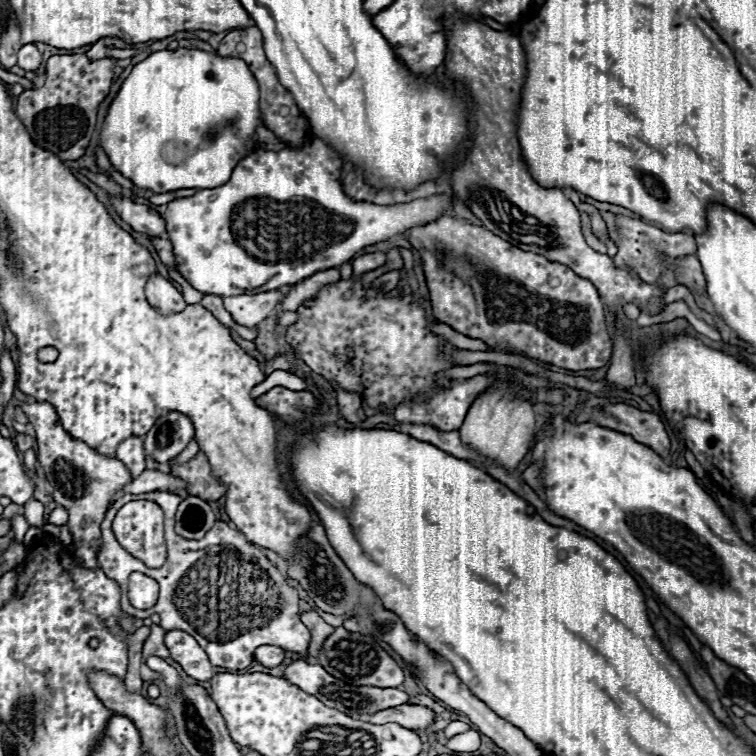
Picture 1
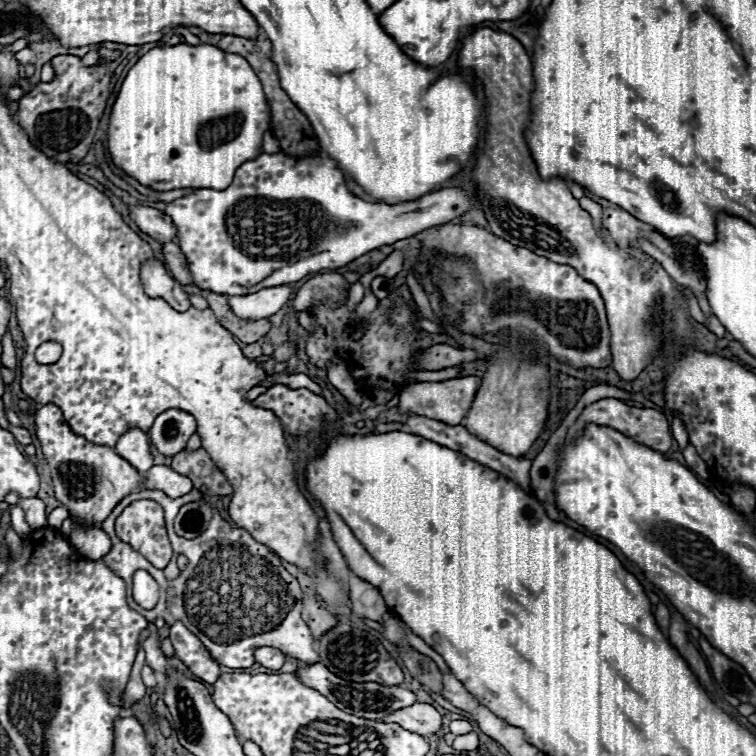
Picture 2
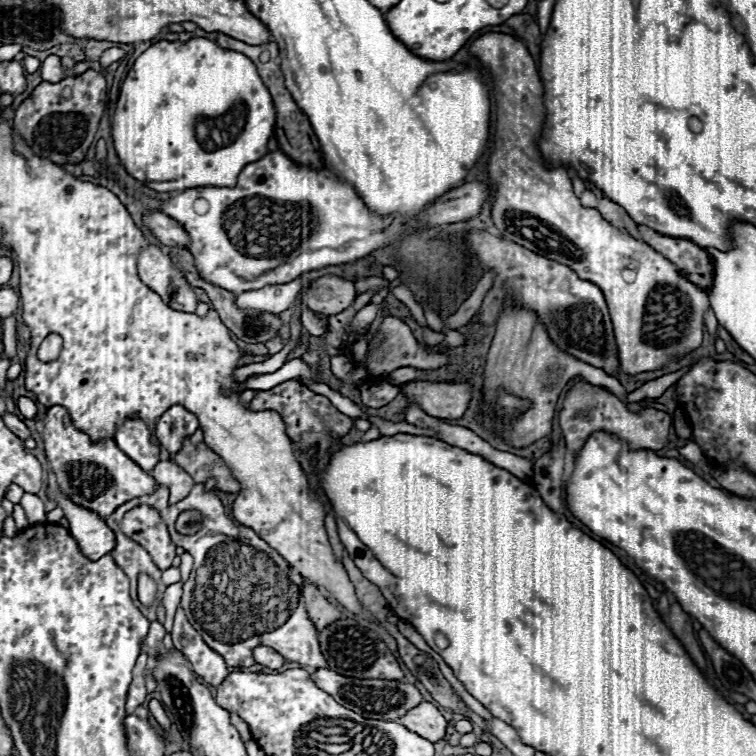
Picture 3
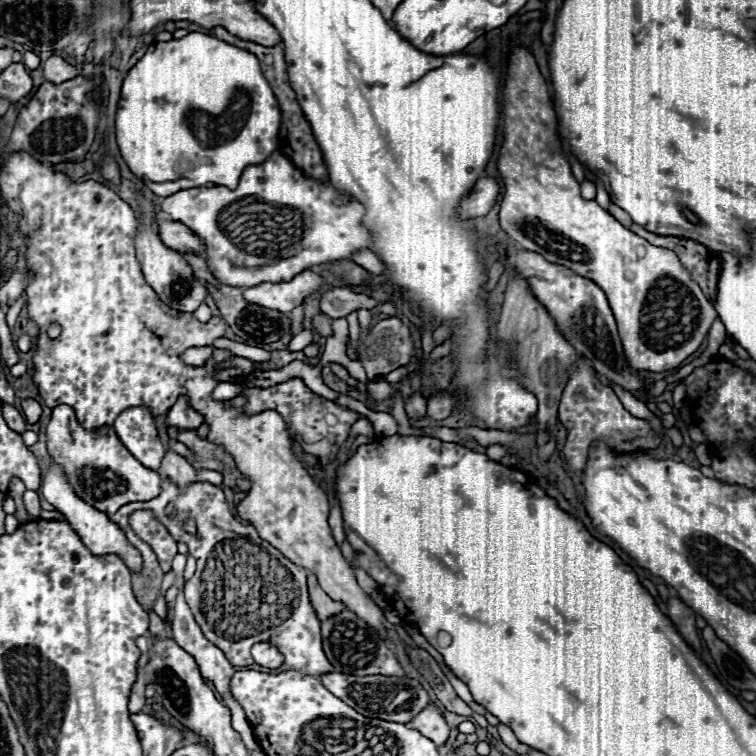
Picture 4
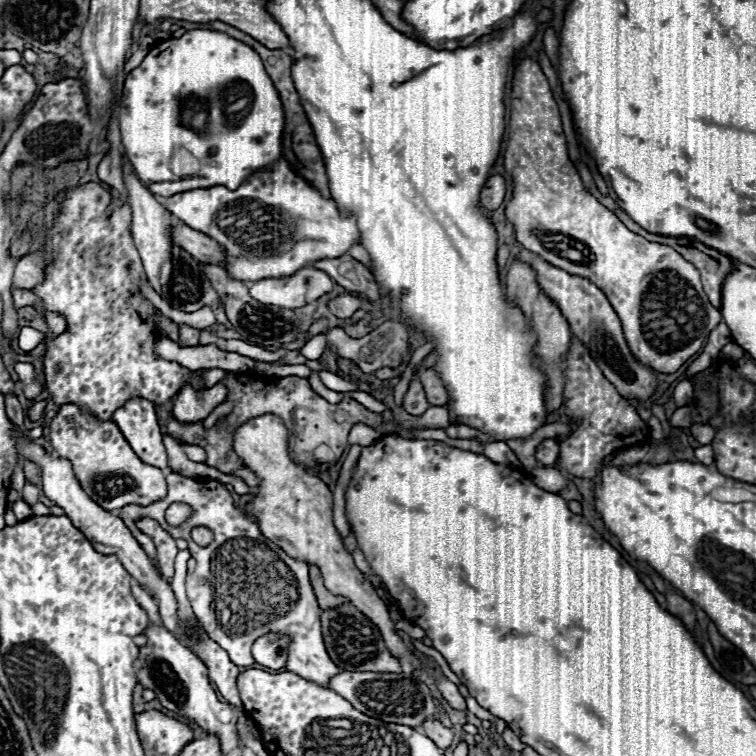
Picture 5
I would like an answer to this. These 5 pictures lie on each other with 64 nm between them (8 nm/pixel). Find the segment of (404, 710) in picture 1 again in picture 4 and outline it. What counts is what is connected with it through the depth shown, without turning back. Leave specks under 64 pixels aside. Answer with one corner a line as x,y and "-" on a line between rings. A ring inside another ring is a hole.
434,704
428,706
424,712
420,712
420,716
416,716
410,722
410,726
420,730
424,736
428,736
436,746
444,746
450,736
450,728

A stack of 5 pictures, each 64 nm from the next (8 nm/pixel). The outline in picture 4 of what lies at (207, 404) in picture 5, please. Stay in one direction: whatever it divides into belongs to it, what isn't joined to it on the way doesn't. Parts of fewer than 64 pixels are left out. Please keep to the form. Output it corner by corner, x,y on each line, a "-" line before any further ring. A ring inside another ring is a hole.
220,382
220,390
214,390
212,392
212,400
230,400
234,396
238,396
242,390
242,386
236,386
236,384
230,384
230,382
-
180,396
166,416
166,426
176,426
176,428
198,428
202,422
204,416
192,408
188,396

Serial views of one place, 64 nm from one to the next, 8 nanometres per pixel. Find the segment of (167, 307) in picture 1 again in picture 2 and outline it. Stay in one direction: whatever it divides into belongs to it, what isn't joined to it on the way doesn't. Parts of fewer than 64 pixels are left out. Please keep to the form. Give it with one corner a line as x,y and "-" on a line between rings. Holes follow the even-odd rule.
152,256
150,260
142,262
140,278
148,296
164,298
178,312
190,310
192,304
190,304
188,292
184,292
184,286
176,282
176,278
168,272
164,260
158,260
156,256

